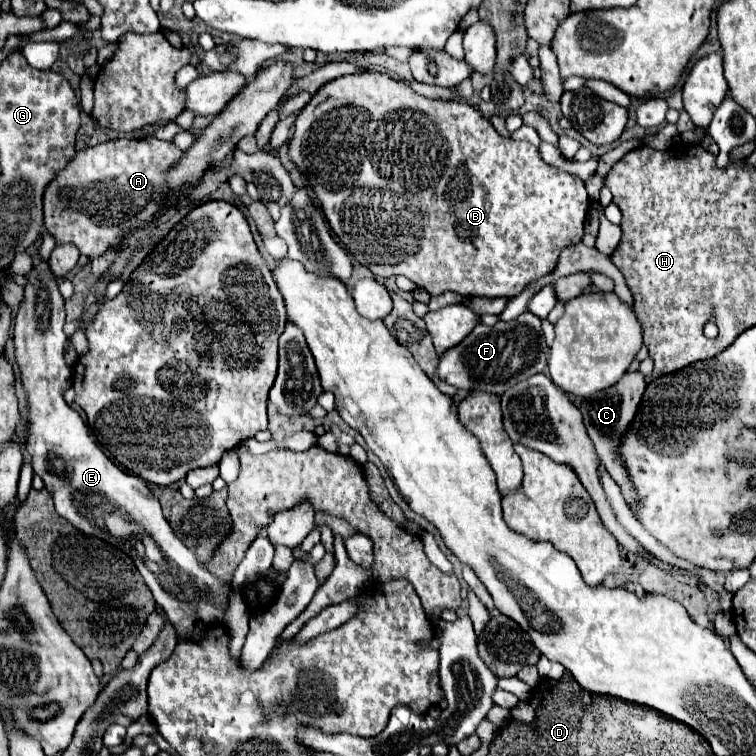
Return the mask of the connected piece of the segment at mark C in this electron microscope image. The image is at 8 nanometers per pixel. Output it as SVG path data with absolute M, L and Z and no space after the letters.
M634 370L634 372L626 372L622 376L622 380L618 380L612 388L600 392L600 394L594 394L592 398L586 398L580 406L582 410L582 416L584 416L584 426L588 430L588 436L594 444L594 450L598 454L598 458L604 462L606 470L610 472L610 476L618 482L620 490L622 490L622 496L626 502L634 502L634 490L632 490L632 484L630 480L626 478L626 470L624 466L618 462L618 456L616 456L616 446L618 446L618 438L622 438L622 434L626 432L626 426L632 422L634 414L636 414L636 408L642 400L642 394L644 394L644 388L646 388L646 380L642 376L642 372Z

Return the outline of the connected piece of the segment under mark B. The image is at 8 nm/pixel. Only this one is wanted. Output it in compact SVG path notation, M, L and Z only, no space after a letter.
M362 70L360 74L348 74L334 78L326 82L312 100L300 110L294 122L294 136L288 142L288 158L290 162L304 174L310 188L314 190L320 208L332 228L332 232L338 236L338 240L344 244L344 248L372 274L390 278L404 274L410 278L416 286L430 292L430 296L438 296L446 290L458 292L462 296L506 296L512 298L524 290L526 284L532 280L548 274L554 270L558 254L564 246L576 244L584 236L584 220L590 206L588 192L584 188L584 182L576 176L570 176L550 164L546 164L538 152L536 146L530 142L516 142L502 138L490 120L482 116L482 112L466 102L456 100L430 100L420 94L416 94L406 82L400 82L392 78L386 72L378 70Z

